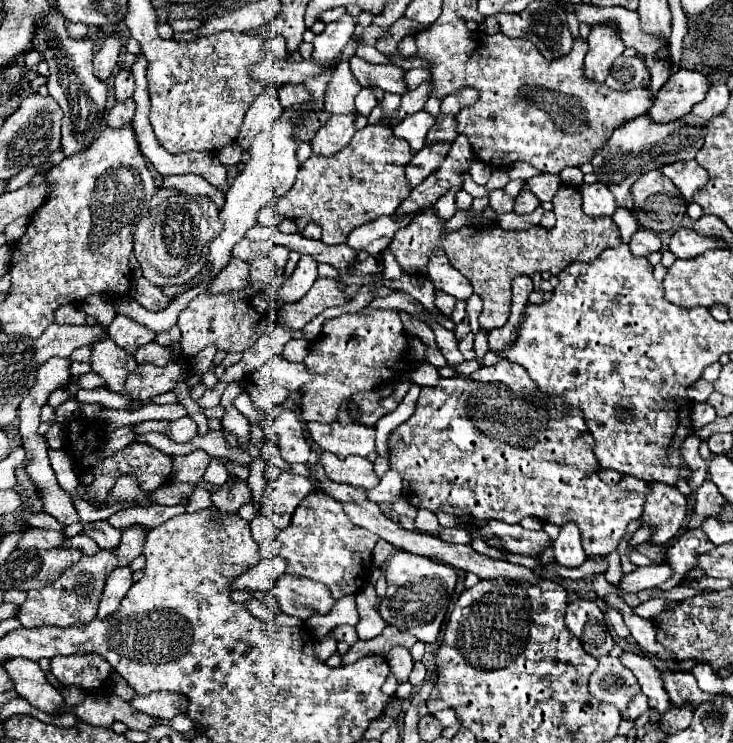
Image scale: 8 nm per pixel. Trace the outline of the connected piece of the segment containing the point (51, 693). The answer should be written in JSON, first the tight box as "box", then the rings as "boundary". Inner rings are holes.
{"box":[3,659,63,715],"boundary":[[[11,659],[7,665],[3,665],[9,673],[9,677],[15,683],[15,691],[27,699],[33,707],[57,715],[63,713],[63,695],[47,681],[45,673],[35,661],[27,659]]]}

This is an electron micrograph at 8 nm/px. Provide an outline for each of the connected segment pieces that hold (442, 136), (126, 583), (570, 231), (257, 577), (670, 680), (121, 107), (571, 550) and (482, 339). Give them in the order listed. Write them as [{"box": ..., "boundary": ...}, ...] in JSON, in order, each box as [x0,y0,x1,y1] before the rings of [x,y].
[{"box":[425,113,457,145],"boundary":[[[439,113],[435,125],[427,133],[427,141],[425,143],[427,145],[439,143],[439,141],[449,141],[451,143],[455,137],[457,137],[457,121],[455,121],[455,117]]]},{"box":[97,567,131,619],"boundary":[[[121,567],[115,569],[105,583],[105,591],[99,603],[99,611],[97,611],[97,619],[107,619],[111,617],[111,613],[115,613],[121,605],[121,599],[125,597],[127,589],[131,587],[131,569],[129,567]]]},{"box":[389,185,621,329],"boundary":[[[561,185],[559,191],[555,193],[555,217],[557,223],[553,229],[545,229],[541,225],[533,225],[529,229],[521,229],[521,231],[505,231],[499,225],[493,227],[461,227],[455,231],[445,231],[447,221],[441,219],[437,215],[437,209],[431,205],[423,211],[419,211],[413,221],[399,229],[395,233],[395,237],[391,239],[389,251],[395,255],[397,263],[405,269],[405,271],[415,271],[421,273],[423,269],[427,269],[429,259],[433,255],[435,249],[443,249],[445,255],[449,257],[449,263],[469,279],[469,283],[473,285],[473,291],[483,299],[483,311],[479,315],[479,323],[483,329],[493,329],[493,327],[501,327],[507,323],[509,319],[509,309],[511,309],[511,283],[515,277],[525,275],[525,277],[533,277],[535,273],[551,273],[551,275],[559,275],[567,265],[571,265],[573,261],[593,261],[601,251],[609,249],[609,247],[617,247],[621,243],[621,233],[619,227],[615,227],[611,217],[589,217],[583,213],[581,209],[581,193],[577,187],[573,185]]]},{"box":[231,557,287,591],"boundary":[[[261,557],[261,561],[247,569],[245,573],[241,573],[239,577],[235,577],[235,581],[231,581],[231,589],[253,589],[253,591],[269,591],[273,589],[275,581],[279,579],[279,575],[285,573],[287,563],[283,561],[283,557]]]},{"box":[661,671,713,707],"boundary":[[[663,671],[661,677],[663,677],[663,683],[665,683],[665,691],[667,691],[667,695],[669,695],[673,705],[691,703],[693,707],[697,707],[703,701],[711,701],[713,699],[713,695],[703,693],[697,687],[697,681],[695,681],[695,677],[691,673]]]},{"box":[107,99,135,127],"boundary":[[[133,99],[131,101],[117,101],[107,115],[107,125],[121,127],[123,123],[133,119],[133,113],[135,113],[135,101]]]},{"box":[553,523,587,567],"boundary":[[[567,523],[561,527],[559,537],[553,541],[555,545],[555,561],[563,567],[581,567],[587,561],[587,555],[581,547],[579,529],[575,523]]]},{"box":[475,331,489,359],"boundary":[[[479,331],[475,335],[475,355],[477,359],[483,359],[483,355],[489,351],[489,345],[487,345],[487,333],[485,331]]]}]

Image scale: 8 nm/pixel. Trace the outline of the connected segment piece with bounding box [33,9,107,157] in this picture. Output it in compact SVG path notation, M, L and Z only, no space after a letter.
M51 9L47 21L43 21L35 31L33 47L43 51L43 59L49 63L49 95L59 103L63 111L61 151L65 153L65 157L83 153L103 131L103 113L107 103L107 85L95 77L91 65L95 55L93 43L87 39L71 39L67 35L65 17L57 9Z

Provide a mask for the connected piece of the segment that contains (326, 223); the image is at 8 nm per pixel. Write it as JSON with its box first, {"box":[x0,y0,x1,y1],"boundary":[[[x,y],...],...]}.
{"box":[277,125,413,243],"boundary":[[[367,125],[355,131],[345,149],[331,157],[311,155],[299,171],[299,177],[289,193],[277,203],[277,211],[291,221],[299,217],[311,217],[323,229],[323,243],[343,243],[351,229],[375,221],[383,215],[393,215],[401,201],[411,193],[405,183],[405,165],[413,153],[405,139],[393,135],[387,125]]]}

